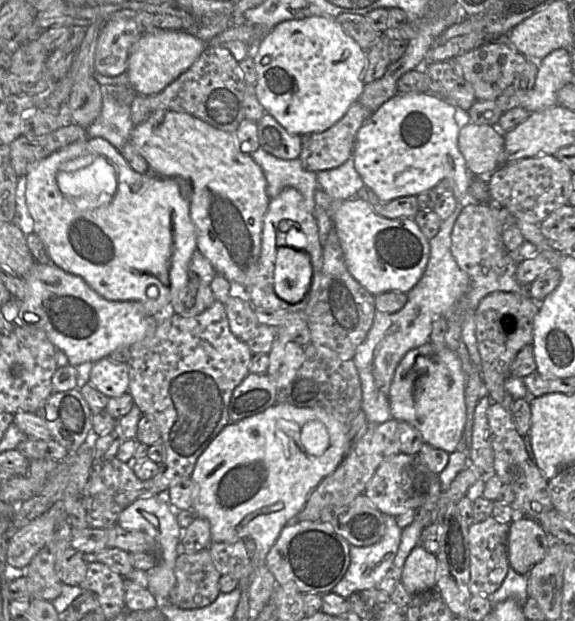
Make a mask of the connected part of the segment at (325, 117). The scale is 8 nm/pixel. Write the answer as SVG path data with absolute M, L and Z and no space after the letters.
M309 16L299 20L289 20L278 24L262 37L254 62L257 71L255 88L260 104L264 107L266 113L272 115L290 134L297 135L324 132L334 126L346 114L350 106L357 102L361 96L365 86L364 75L368 68L366 51L343 30L336 19L324 16Z

